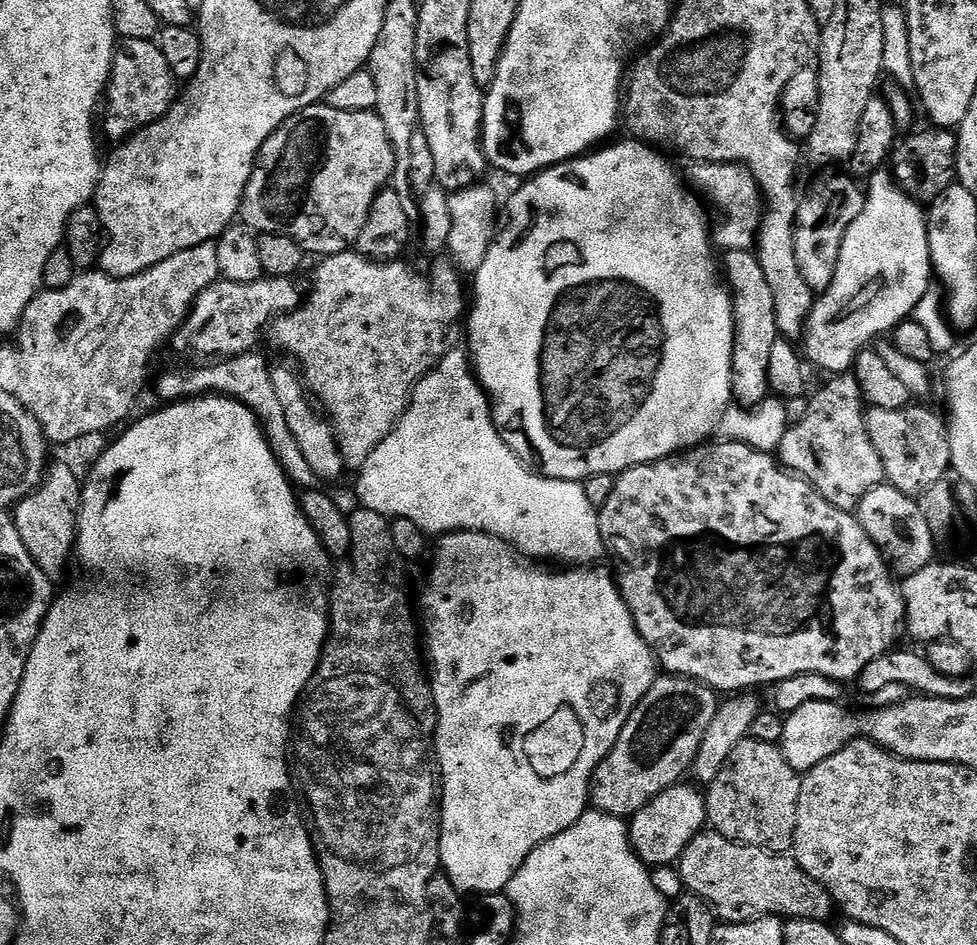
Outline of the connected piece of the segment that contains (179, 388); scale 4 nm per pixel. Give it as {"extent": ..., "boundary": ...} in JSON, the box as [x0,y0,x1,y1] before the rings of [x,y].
{"extent":[160,351,322,490],"boundary":[[[251,351],[230,360],[209,363],[212,364],[209,368],[196,368],[193,372],[172,372],[160,380],[160,396],[164,402],[175,402],[215,394],[242,402],[260,420],[260,426],[268,438],[268,445],[274,450],[293,485],[300,490],[319,489],[322,481],[318,474],[314,474],[314,470],[310,470],[310,462],[306,462],[306,454],[302,454],[298,438],[294,438],[290,425],[286,423],[284,407],[278,394],[274,392],[272,368],[262,357],[256,355],[255,351]]]}

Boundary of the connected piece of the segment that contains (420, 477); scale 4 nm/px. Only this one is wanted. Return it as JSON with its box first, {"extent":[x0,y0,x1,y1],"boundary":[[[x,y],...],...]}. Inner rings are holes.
{"extent":[356,347,606,566],"boundary":[[[453,347],[427,376],[423,376],[416,383],[416,388],[412,391],[412,402],[405,410],[403,418],[396,423],[395,430],[377,446],[374,454],[370,454],[370,458],[366,458],[363,468],[358,472],[360,481],[356,484],[356,492],[360,495],[359,503],[383,516],[414,522],[414,526],[418,526],[436,538],[450,532],[488,532],[500,540],[508,541],[517,552],[525,557],[535,558],[540,562],[557,560],[560,563],[557,565],[560,566],[595,565],[599,561],[596,559],[602,554],[605,555],[606,549],[600,533],[598,510],[590,502],[590,498],[586,498],[583,483],[574,480],[551,480],[549,476],[541,476],[539,472],[529,468],[524,461],[519,460],[514,454],[514,450],[510,450],[510,446],[506,446],[506,442],[500,436],[500,431],[496,429],[496,421],[488,394],[480,387],[480,381],[476,378],[469,353],[463,347],[460,348]]]}

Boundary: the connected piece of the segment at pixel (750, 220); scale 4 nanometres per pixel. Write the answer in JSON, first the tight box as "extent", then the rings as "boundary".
{"extent":[690,162,766,253],"boundary":[[[696,162],[693,163],[691,165],[692,167],[692,180],[691,180],[691,176],[690,176],[690,184],[691,187],[693,189],[695,189],[695,191],[697,193],[699,193],[699,195],[701,197],[703,197],[703,199],[705,201],[707,201],[707,203],[710,205],[711,208],[711,204],[712,203],[712,208],[711,211],[713,213],[715,213],[714,211],[717,212],[718,215],[720,215],[720,221],[717,222],[715,221],[714,224],[714,244],[715,247],[717,249],[720,248],[724,248],[723,251],[725,253],[729,253],[729,252],[751,252],[753,251],[753,249],[755,249],[757,247],[758,244],[758,237],[760,234],[760,223],[763,222],[764,220],[764,213],[766,211],[766,201],[764,199],[764,194],[760,189],[760,184],[758,183],[758,181],[756,181],[756,178],[754,176],[754,174],[751,172],[751,170],[749,170],[748,168],[745,168],[743,164],[727,164],[726,162]]]}

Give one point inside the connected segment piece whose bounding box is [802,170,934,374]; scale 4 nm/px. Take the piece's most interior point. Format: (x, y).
(885, 269)

